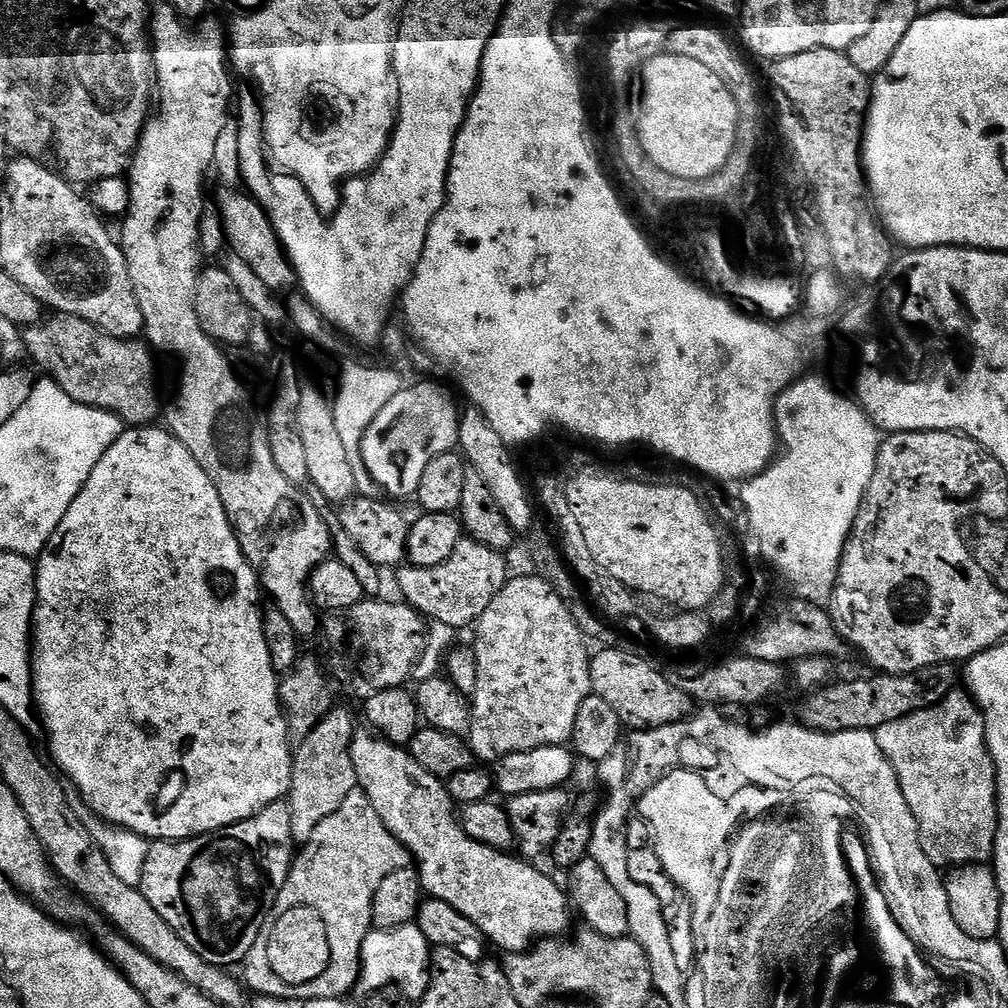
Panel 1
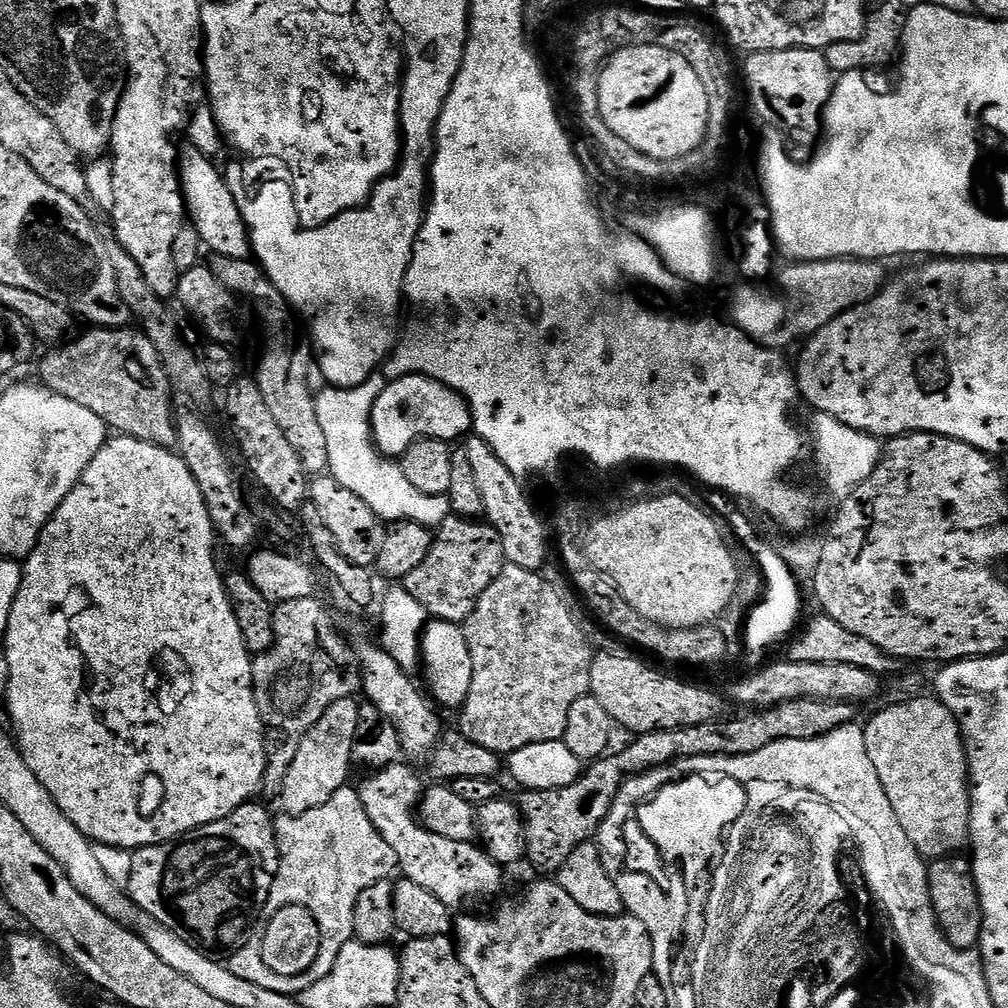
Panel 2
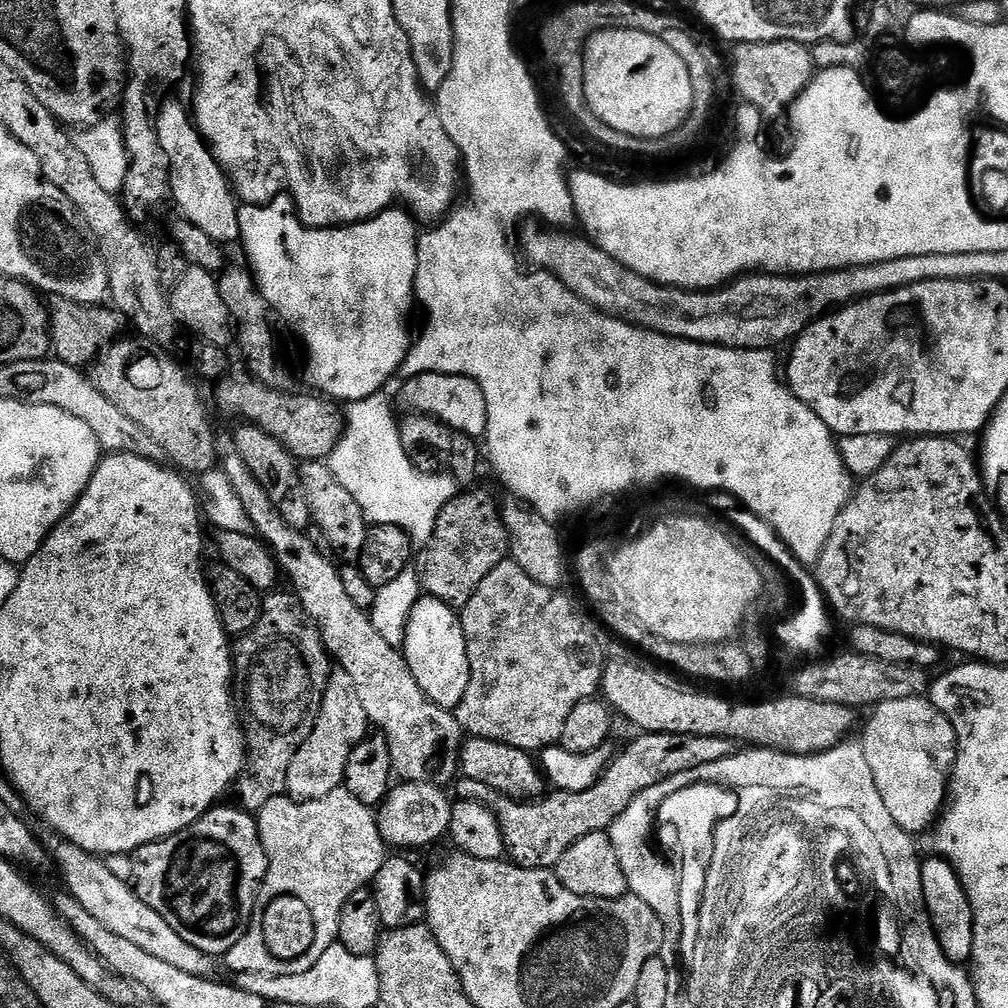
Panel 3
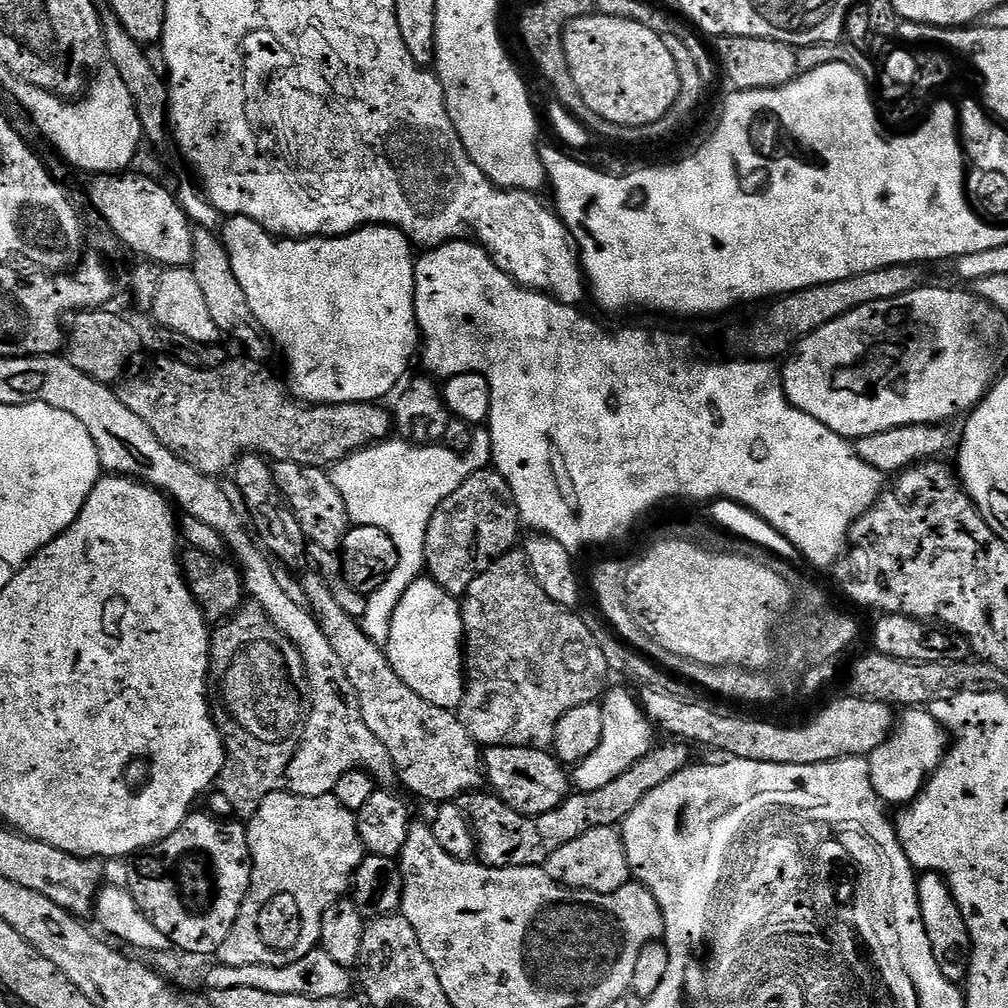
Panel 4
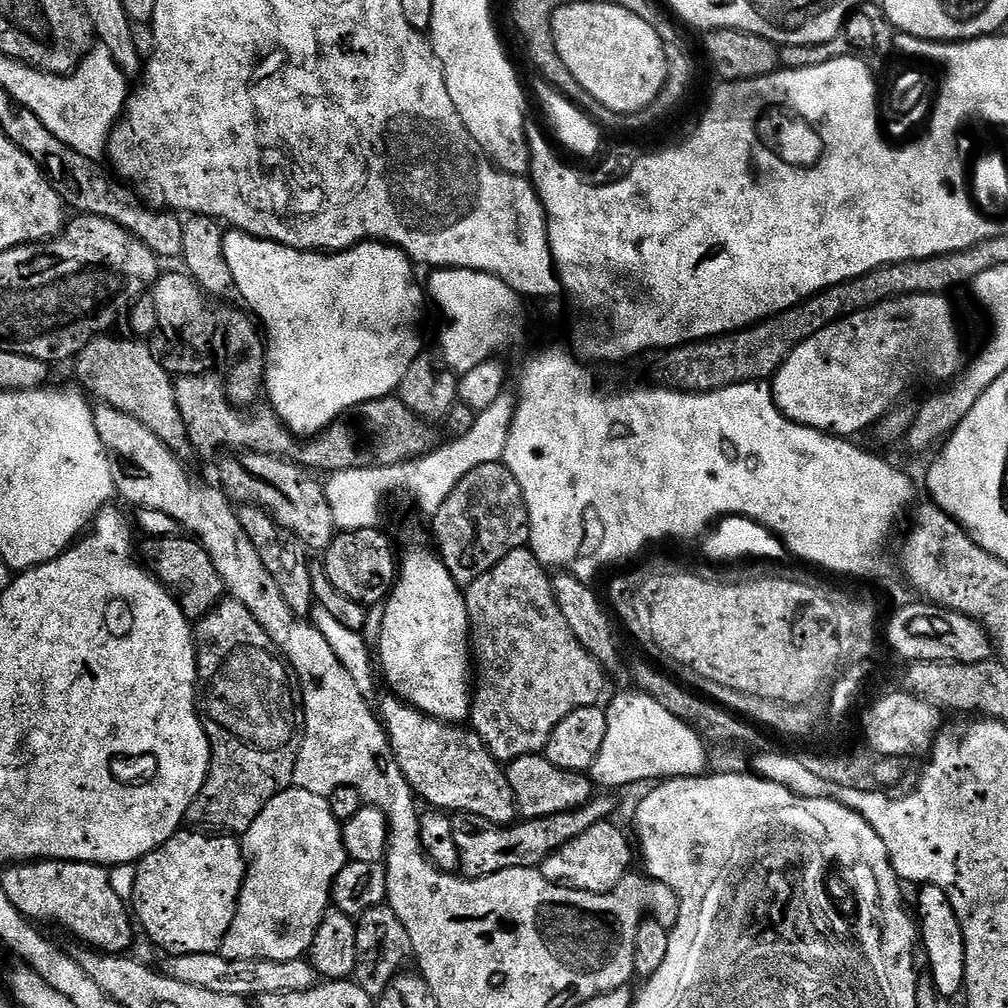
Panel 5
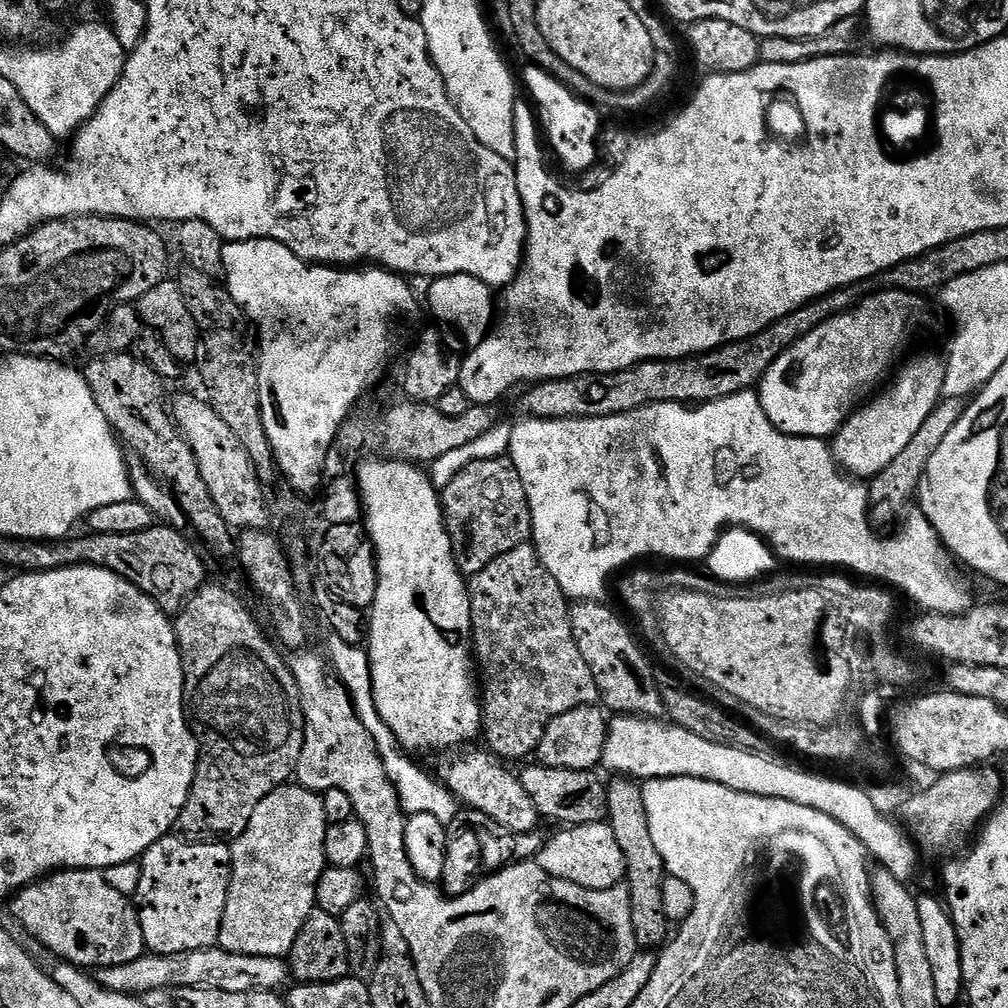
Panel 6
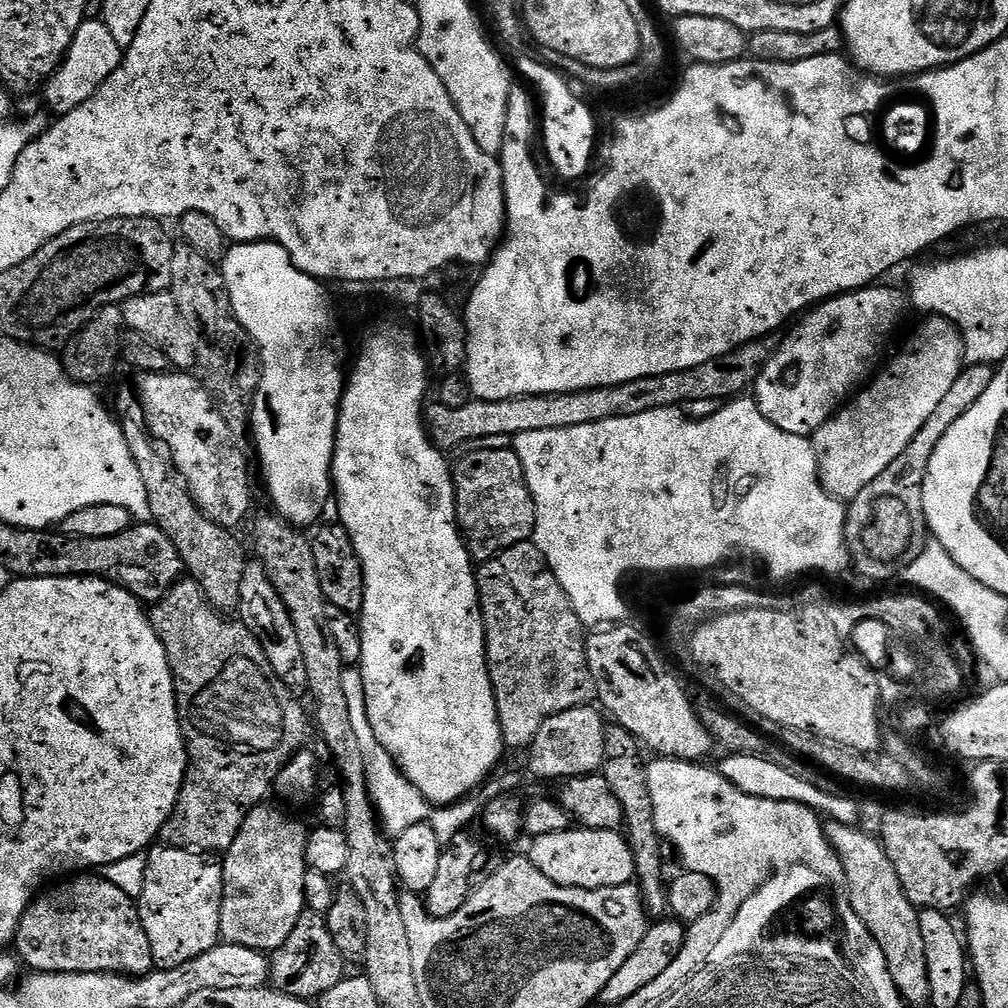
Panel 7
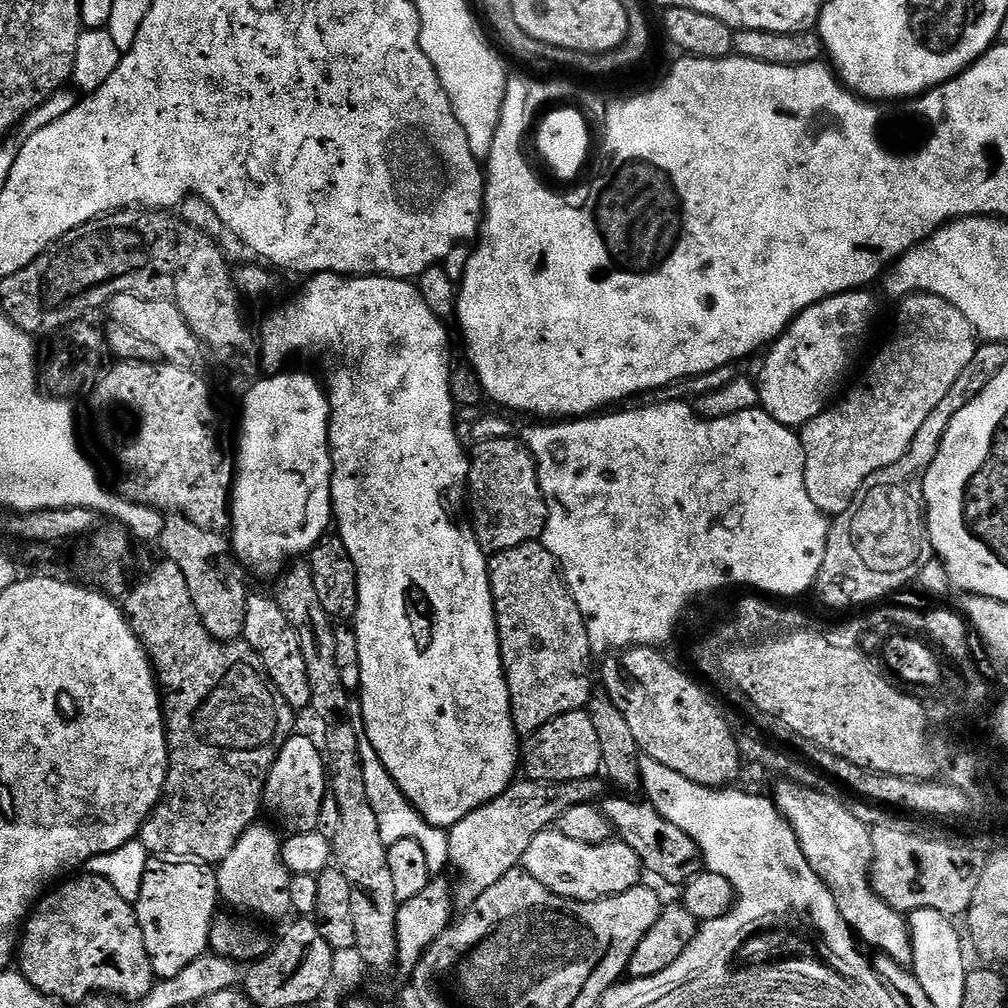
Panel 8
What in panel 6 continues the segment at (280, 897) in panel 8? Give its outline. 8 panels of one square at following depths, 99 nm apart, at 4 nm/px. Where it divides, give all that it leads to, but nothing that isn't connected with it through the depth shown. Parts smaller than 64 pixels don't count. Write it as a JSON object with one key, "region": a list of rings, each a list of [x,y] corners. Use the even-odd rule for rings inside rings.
{"region":[[[289,782],[275,788],[270,794],[266,794],[266,798],[262,798],[262,802],[258,802],[258,806],[254,806],[254,814],[250,814],[250,822],[246,826],[246,830],[242,830],[242,834],[235,837],[231,841],[230,847],[232,849],[232,877],[230,878],[230,890],[228,891],[228,897],[226,898],[226,914],[222,914],[222,926],[220,927],[220,939],[218,941],[219,947],[223,948],[225,952],[230,954],[242,954],[242,946],[240,946],[240,908],[268,908],[264,910],[264,914],[268,912],[268,916],[272,916],[272,934],[264,936],[262,932],[262,944],[266,942],[280,942],[284,946],[294,946],[294,942],[298,938],[298,934],[302,930],[302,926],[306,926],[306,922],[311,918],[314,909],[316,908],[316,887],[318,886],[318,878],[322,878],[324,869],[326,867],[326,861],[324,859],[324,843],[326,842],[326,830],[328,829],[328,819],[326,818],[326,810],[324,809],[324,798],[319,792],[311,792],[309,788],[302,788],[295,782]],[[276,896],[284,896],[284,898],[276,898]],[[286,896],[292,896],[292,898],[286,898]],[[288,900],[302,900],[302,906],[290,906]],[[290,908],[294,908],[294,916],[290,916]],[[302,912],[306,912],[306,919],[302,920]]]}

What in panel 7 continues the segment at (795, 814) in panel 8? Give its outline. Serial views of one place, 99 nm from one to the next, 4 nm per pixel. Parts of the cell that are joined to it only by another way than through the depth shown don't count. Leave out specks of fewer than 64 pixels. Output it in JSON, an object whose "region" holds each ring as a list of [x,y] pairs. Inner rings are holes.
{"region":[[[832,822],[827,825],[826,831],[828,841],[842,864],[850,906],[854,914],[866,922],[866,930],[870,930],[878,946],[882,946],[882,954],[886,954],[884,966],[892,985],[901,992],[906,1005],[927,1005],[930,1000],[930,974],[926,966],[926,942],[922,938],[920,912],[910,898],[906,898],[883,843],[875,835],[868,835],[851,824]]]}

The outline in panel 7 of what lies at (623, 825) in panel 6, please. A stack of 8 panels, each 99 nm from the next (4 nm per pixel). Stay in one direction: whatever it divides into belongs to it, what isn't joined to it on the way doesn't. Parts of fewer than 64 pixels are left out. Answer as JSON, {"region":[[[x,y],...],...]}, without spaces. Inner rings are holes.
{"region":[[[612,722],[606,727],[606,750],[604,751],[604,767],[602,775],[606,782],[610,782],[610,790],[614,790],[614,798],[618,798],[619,805],[622,806],[624,815],[623,835],[628,841],[630,850],[634,854],[634,877],[635,883],[640,890],[640,896],[644,900],[644,907],[652,918],[660,918],[669,911],[668,906],[668,887],[666,878],[664,880],[664,852],[660,849],[662,845],[662,828],[661,825],[654,822],[654,801],[650,798],[650,786],[648,785],[648,769],[646,760],[640,757],[642,745],[635,736],[627,732],[620,724]]]}

